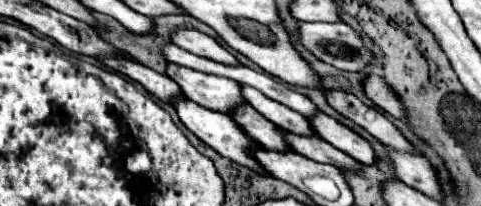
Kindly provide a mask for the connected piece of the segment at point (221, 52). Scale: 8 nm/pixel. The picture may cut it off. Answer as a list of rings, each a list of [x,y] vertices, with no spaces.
[[[176,30],[172,34],[172,42],[202,58],[212,58],[224,64],[240,64],[222,44],[218,44],[212,36],[206,36],[198,30]]]

